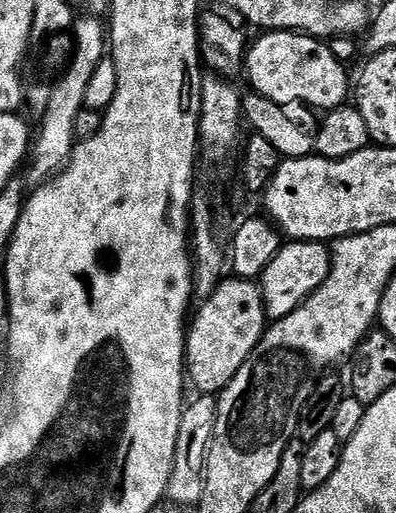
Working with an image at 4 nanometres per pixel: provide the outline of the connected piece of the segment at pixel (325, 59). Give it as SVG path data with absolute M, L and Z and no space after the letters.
M267 31L260 35L263 36L248 46L243 68L254 92L277 104L301 103L325 113L348 102L348 68L337 61L330 44L302 32Z

